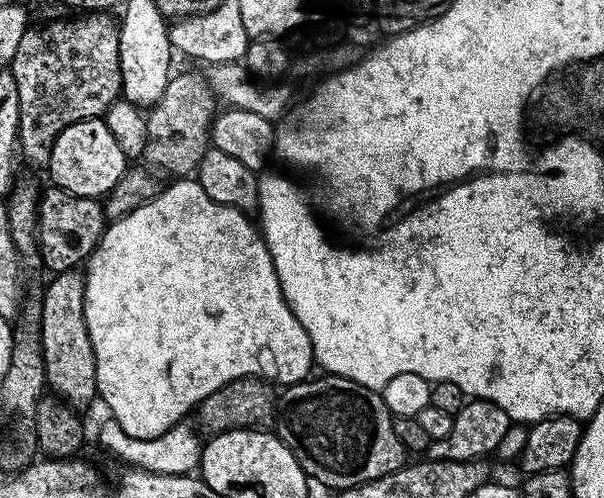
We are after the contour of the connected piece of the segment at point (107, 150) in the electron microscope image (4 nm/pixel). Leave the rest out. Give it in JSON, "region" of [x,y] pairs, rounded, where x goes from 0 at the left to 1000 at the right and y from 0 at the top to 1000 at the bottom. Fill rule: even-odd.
{"region":[[[157,235],[113,251],[113,259],[106,259],[99,275],[93,275],[86,291],[79,349],[89,357],[84,359],[88,373],[121,392],[162,400],[174,396],[189,378],[210,333],[205,299],[192,291],[192,275],[185,275],[174,237]]]}

